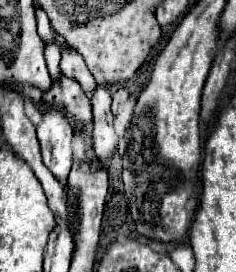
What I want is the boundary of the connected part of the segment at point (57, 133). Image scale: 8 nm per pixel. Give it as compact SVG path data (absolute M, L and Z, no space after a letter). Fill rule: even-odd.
M48 110L42 114L42 120L36 126L42 160L48 170L66 184L68 172L72 168L72 134L74 128L62 110Z

